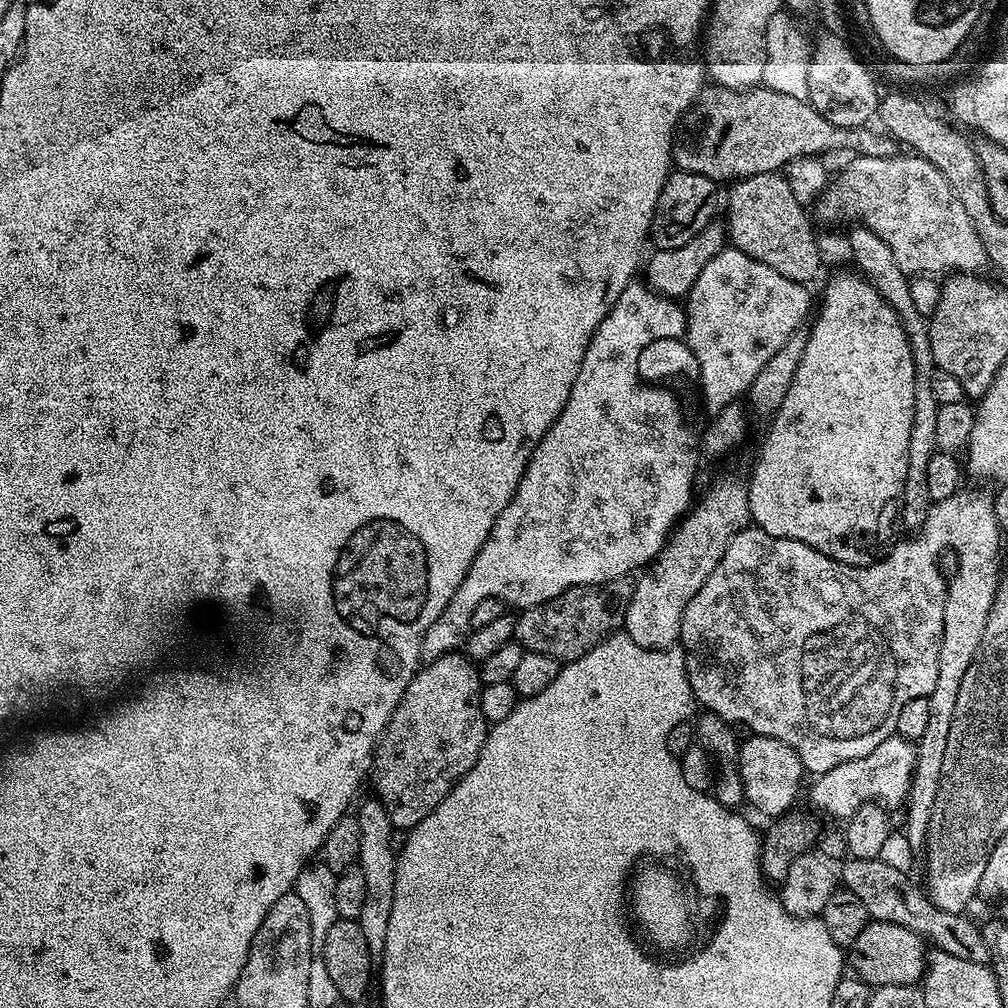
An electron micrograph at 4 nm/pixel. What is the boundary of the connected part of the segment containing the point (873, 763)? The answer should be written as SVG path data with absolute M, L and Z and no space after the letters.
M890 735L886 742L878 742L866 758L842 762L842 766L834 766L834 770L826 770L826 774L816 776L812 784L812 804L817 808L817 813L825 812L840 822L847 822L864 804L883 802L888 806L903 805L912 785L915 765L916 744L901 736Z

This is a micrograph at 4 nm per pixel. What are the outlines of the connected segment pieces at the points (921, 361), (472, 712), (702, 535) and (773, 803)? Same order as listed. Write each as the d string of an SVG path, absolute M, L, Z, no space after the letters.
M863 226L856 229L848 236L848 248L852 251L852 260L857 264L859 275L870 281L878 294L886 298L886 302L896 311L902 326L906 330L906 338L912 347L914 354L914 366L916 367L916 381L914 382L914 422L910 428L910 450L906 462L906 482L900 499L899 523L908 527L909 533L917 532L924 527L926 516L930 513L933 501L930 498L930 490L926 483L926 466L930 458L938 451L936 446L936 420L938 419L938 405L934 398L934 390L930 390L930 378L936 368L934 354L930 350L930 334L928 333L929 321L918 310L914 310L914 302L910 298L909 273L898 266L898 258L894 258L894 250L874 234L874 230Z
M452 652L431 666L421 667L415 678L406 686L406 694L398 702L390 722L385 726L376 752L372 755L370 784L376 787L375 795L386 806L393 829L410 830L433 812L454 790L459 780L478 762L478 754L488 736L489 723L484 719L480 705L480 674L477 665L467 655Z
M720 480L683 517L664 549L639 573L640 581L632 588L623 631L638 646L655 652L665 651L679 641L682 614L690 598L702 590L702 582L714 574L722 554L743 528L752 524L748 489L736 480Z
M752 735L740 745L739 767L748 804L752 803L762 815L768 816L767 818L779 818L793 811L795 804L792 803L800 796L800 783L806 779L806 773L798 754L790 746L786 746L786 742L778 742L778 738L769 736Z

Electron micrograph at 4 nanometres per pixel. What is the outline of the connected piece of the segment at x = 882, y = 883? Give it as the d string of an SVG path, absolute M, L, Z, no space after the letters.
M849 857L843 861L839 869L841 885L857 895L866 905L872 920L890 922L892 925L904 926L914 930L941 952L953 954L956 958L985 964L990 960L989 948L981 936L980 927L976 922L966 918L963 913L944 911L938 907L923 889L917 888L907 873L892 869L887 860L854 859Z

